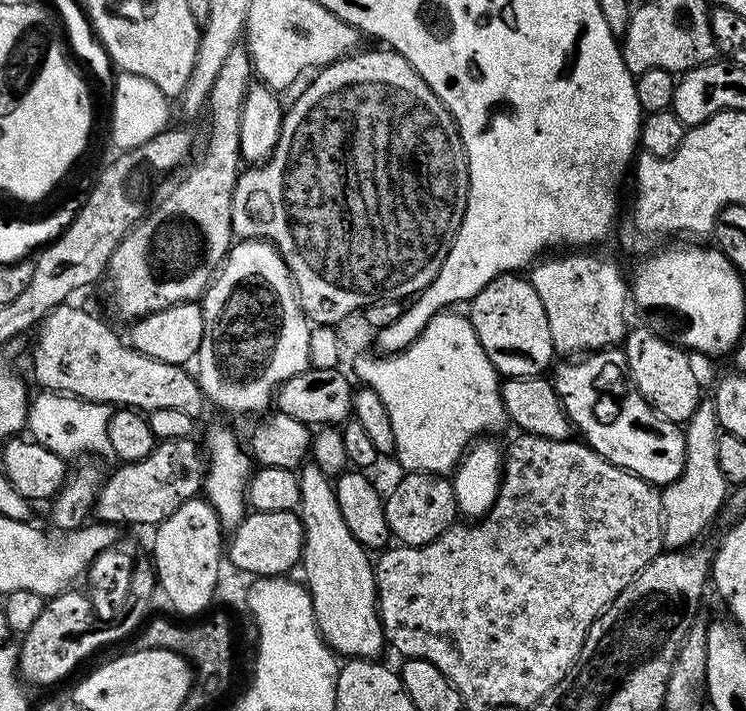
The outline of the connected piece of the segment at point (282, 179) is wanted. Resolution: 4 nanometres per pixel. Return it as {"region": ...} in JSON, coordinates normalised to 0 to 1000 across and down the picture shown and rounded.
{"region":[[[509,70],[515,73],[483,73],[468,76],[457,83],[449,84],[446,90],[436,90],[429,97],[426,110],[421,110],[421,115],[410,122],[405,134],[395,136],[390,142],[393,145],[385,148],[381,158],[381,170],[377,174],[377,188],[373,194],[371,203],[366,208],[365,218],[359,221],[355,229],[347,233],[332,233],[323,241],[316,250],[316,260],[314,262],[314,273],[311,274],[311,325],[323,339],[326,338],[355,338],[362,342],[375,354],[377,363],[382,366],[383,374],[387,376],[387,383],[391,387],[393,395],[397,399],[397,415],[402,421],[402,429],[409,442],[416,449],[417,454],[424,459],[450,459],[454,457],[454,450],[460,447],[465,439],[487,436],[496,428],[504,428],[508,422],[534,422],[540,423],[542,416],[546,419],[556,418],[559,411],[564,411],[571,402],[576,402],[579,392],[587,385],[587,380],[592,374],[592,368],[598,363],[598,357],[603,352],[603,346],[611,333],[614,318],[622,305],[625,295],[625,284],[627,283],[627,218],[622,215],[622,201],[611,181],[609,166],[598,155],[598,149],[582,132],[582,127],[576,127],[576,121],[571,121],[571,115],[555,98],[555,93],[550,93],[550,87],[544,87],[544,82],[539,82],[534,75],[524,70]]]}

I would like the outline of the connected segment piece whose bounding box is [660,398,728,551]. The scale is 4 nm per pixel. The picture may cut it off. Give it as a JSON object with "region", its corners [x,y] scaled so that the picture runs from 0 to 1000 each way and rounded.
{"region":[[[952,560],[940,561],[930,582],[918,595],[920,650],[914,667],[886,688],[889,714],[890,771],[910,775],[926,769],[930,761],[972,713],[976,679],[962,657],[964,596],[960,571]]]}

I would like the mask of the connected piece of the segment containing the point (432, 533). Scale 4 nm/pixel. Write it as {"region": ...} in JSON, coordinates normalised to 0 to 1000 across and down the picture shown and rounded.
{"region":[[[547,664],[525,686],[525,693],[515,698],[515,716],[517,717],[517,734],[520,747],[527,755],[531,754],[538,767],[548,771],[559,771],[567,765],[582,762],[606,737],[613,736],[614,716],[611,696],[606,688],[605,674],[599,668],[582,664]]]}

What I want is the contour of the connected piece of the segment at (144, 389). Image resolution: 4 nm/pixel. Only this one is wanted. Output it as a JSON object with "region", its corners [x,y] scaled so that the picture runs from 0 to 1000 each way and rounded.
{"region":[[[87,425],[75,430],[52,454],[43,495],[43,526],[63,550],[79,550],[109,563],[131,564],[147,571],[178,574],[192,581],[212,575],[236,575],[265,582],[273,572],[271,551],[253,519],[245,513],[218,511],[172,485],[137,450],[123,440]]]}

